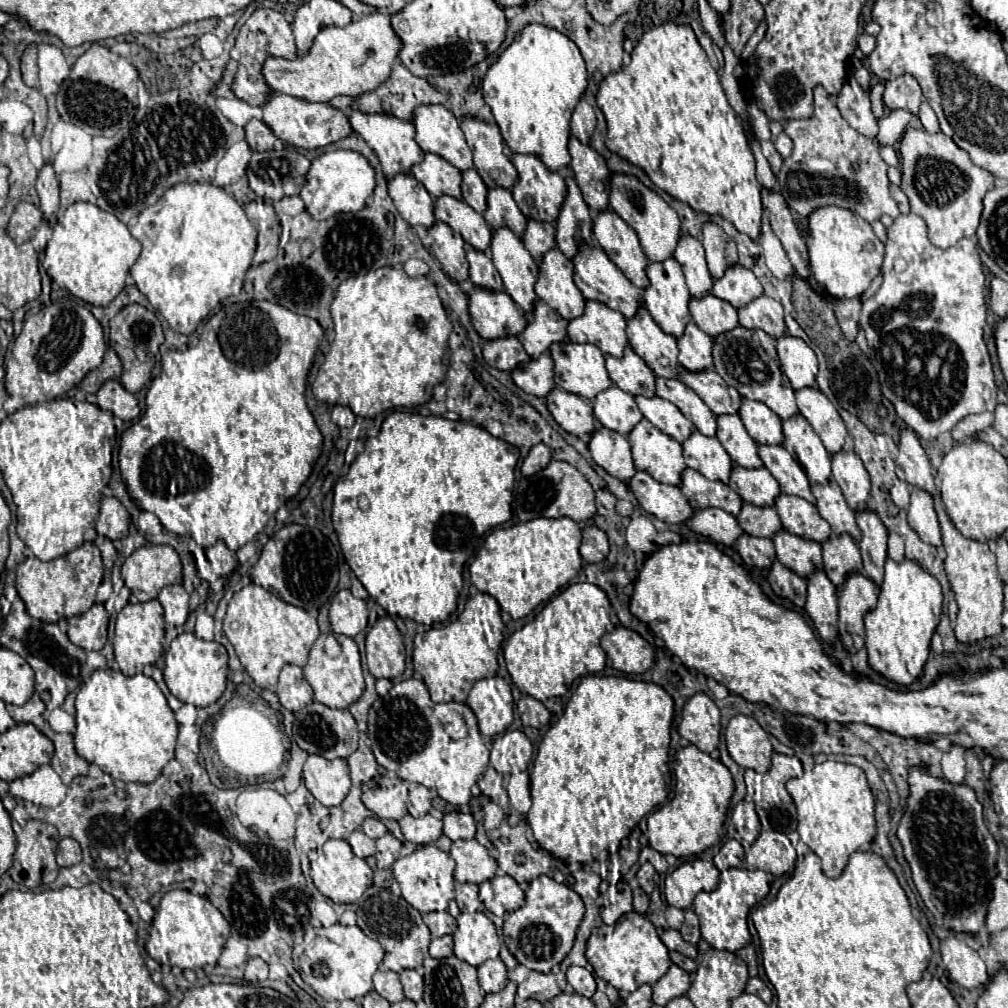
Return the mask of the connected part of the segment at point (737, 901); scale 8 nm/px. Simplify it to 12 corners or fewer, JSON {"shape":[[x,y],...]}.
{"shape":[[727,869],[697,893],[701,937],[739,951],[749,907],[769,893],[765,871]]}

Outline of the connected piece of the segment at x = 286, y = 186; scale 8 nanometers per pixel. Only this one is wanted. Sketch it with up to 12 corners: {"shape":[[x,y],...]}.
{"shape":[[293,147],[255,151],[249,187],[263,199],[299,195],[311,161]]}

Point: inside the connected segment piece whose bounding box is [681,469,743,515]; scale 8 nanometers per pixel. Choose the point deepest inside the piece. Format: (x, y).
(702, 493)

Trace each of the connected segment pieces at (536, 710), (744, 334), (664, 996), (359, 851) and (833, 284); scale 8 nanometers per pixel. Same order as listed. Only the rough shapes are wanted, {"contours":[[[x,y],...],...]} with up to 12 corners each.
{"contours":[[[529,695],[517,703],[523,725],[545,727],[549,711]],[[737,327],[713,339],[713,365],[783,421],[799,413],[775,339]],[[677,965],[653,985],[653,1003],[687,995],[691,975]],[[361,829],[349,835],[347,843],[361,859],[375,855],[375,841]],[[849,209],[811,213],[815,281],[835,299],[869,289],[883,247]]]}

